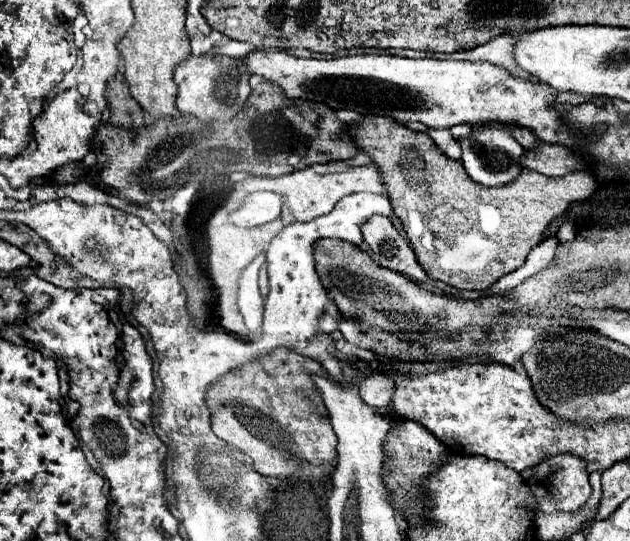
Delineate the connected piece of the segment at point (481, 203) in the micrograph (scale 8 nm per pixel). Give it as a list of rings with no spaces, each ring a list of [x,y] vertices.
[[[367,116],[361,122],[353,122],[349,130],[357,146],[383,170],[393,210],[401,218],[411,248],[423,270],[429,278],[445,282],[457,290],[487,290],[501,276],[521,268],[529,250],[541,242],[549,222],[561,216],[571,202],[587,200],[597,190],[597,182],[587,170],[571,172],[561,178],[549,178],[533,170],[523,170],[507,188],[483,188],[467,176],[459,160],[449,160],[441,154],[425,132],[411,132],[403,124],[383,116]]]

